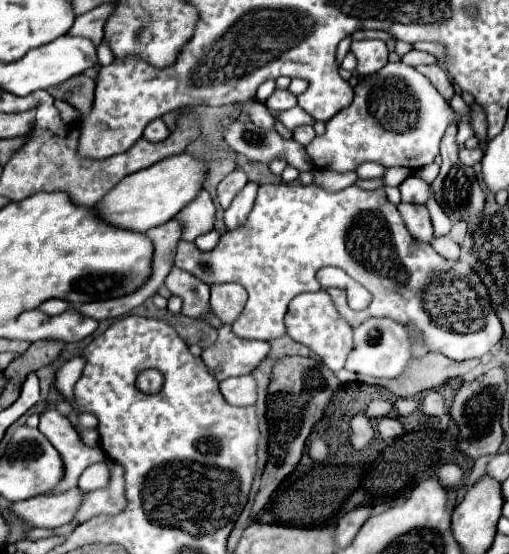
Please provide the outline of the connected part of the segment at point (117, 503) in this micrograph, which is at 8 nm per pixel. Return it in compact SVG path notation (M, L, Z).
M107 460L111 468L111 482L107 488L93 490L93 492L83 492L83 500L77 508L75 518L71 524L81 524L89 520L91 516L97 514L115 514L125 508L125 492L123 492L123 468L119 464Z

